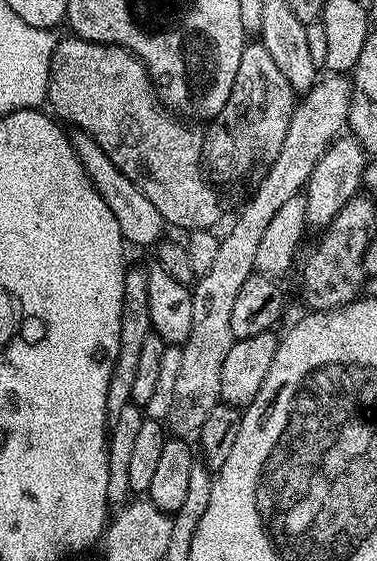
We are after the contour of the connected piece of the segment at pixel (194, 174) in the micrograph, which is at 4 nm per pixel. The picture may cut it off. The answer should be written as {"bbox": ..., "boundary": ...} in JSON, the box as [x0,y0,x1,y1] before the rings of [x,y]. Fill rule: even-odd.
{"bbox":[47,36,220,232],"boundary":[[[75,36],[61,37],[57,41],[54,48],[54,56],[50,60],[50,80],[48,81],[48,97],[47,105],[50,107],[51,113],[55,115],[61,123],[67,124],[69,127],[75,128],[79,133],[88,134],[96,141],[98,148],[102,148],[102,152],[106,152],[106,156],[110,156],[112,163],[118,168],[118,172],[122,172],[122,176],[126,176],[126,180],[136,184],[141,189],[143,195],[147,197],[158,208],[158,212],[164,218],[165,223],[169,227],[177,226],[183,232],[191,232],[193,230],[212,230],[215,222],[220,218],[220,194],[215,185],[210,184],[206,177],[206,171],[203,164],[204,157],[204,140],[201,131],[196,131],[195,125],[189,124],[183,117],[177,116],[173,111],[169,110],[163,102],[156,97],[156,87],[152,84],[152,77],[148,74],[144,63],[140,61],[136,55],[130,53],[126,48],[121,46],[106,46],[98,42],[88,42],[84,38]]]}

